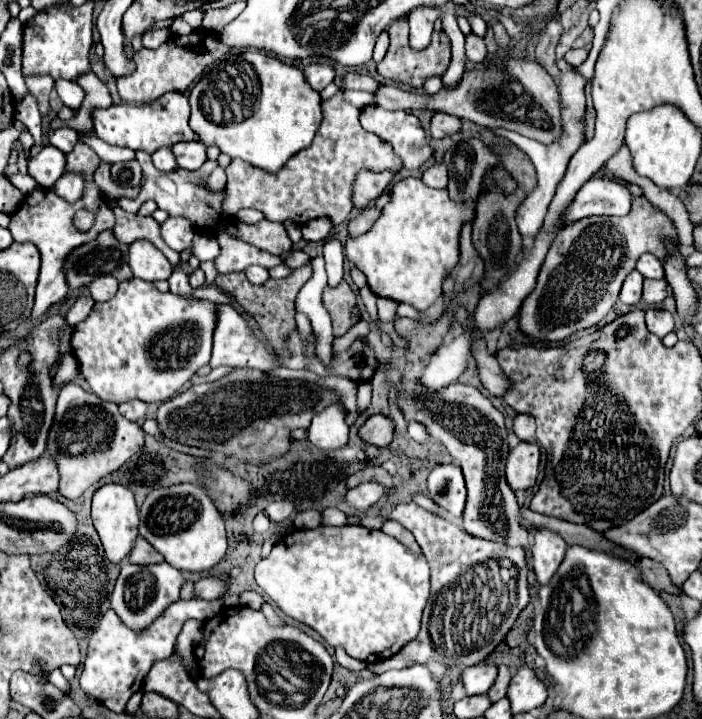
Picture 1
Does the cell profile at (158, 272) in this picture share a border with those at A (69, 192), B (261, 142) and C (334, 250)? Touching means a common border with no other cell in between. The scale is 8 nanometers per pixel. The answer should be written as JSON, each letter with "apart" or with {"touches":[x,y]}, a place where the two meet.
{"A":"apart","B":"apart","C":"apart"}

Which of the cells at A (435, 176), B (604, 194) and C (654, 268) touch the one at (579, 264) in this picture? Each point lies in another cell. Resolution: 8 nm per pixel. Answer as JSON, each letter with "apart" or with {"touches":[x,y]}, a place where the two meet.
{"A":"apart","B":{"touches":[602,215]},"C":{"touches":[652,255]}}

